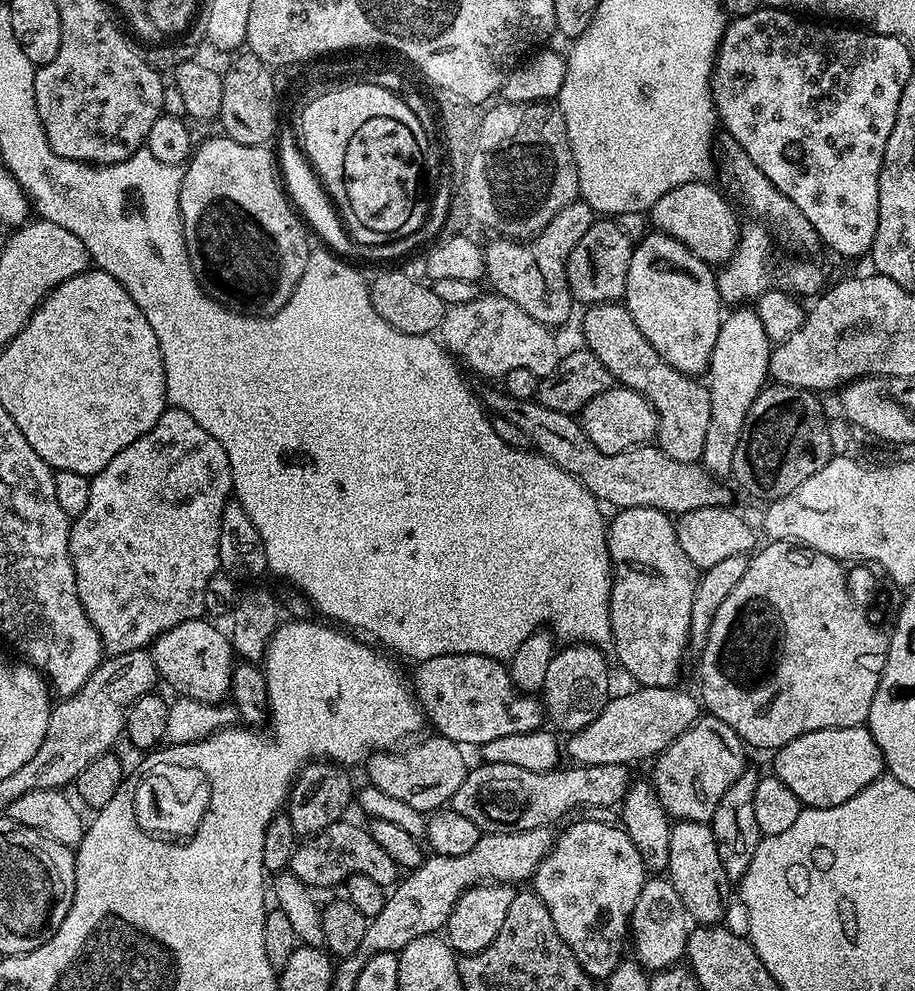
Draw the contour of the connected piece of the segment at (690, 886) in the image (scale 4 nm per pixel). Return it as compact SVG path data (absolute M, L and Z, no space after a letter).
M678 820L670 830L670 862L666 869L666 879L670 881L682 898L682 906L687 915L700 926L716 926L728 912L728 888L730 881L726 878L726 870L722 870L722 861L718 858L718 842L714 842L711 823L703 824L693 820Z

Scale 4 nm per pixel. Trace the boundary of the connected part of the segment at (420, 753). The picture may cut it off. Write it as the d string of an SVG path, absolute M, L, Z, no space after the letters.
M431 735L426 737L425 740L417 739L412 742L417 742L417 744L409 743L407 745L409 748L401 756L392 756L396 754L373 754L369 756L366 761L366 769L368 768L367 783L371 787L382 790L382 794L390 794L390 798L399 798L401 802L406 802L406 806L414 806L414 810L419 812L431 814L443 809L451 801L454 790L458 790L458 786L462 786L470 764L469 761L464 761L465 749L461 745L445 736Z

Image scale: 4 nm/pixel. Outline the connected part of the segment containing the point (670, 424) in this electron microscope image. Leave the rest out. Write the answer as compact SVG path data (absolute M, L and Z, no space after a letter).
M620 302L594 304L584 316L584 340L617 385L642 394L656 412L655 443L674 462L695 464L706 446L706 429L710 426L710 394L699 379L680 372L666 362L646 342L646 334L638 330L638 322Z

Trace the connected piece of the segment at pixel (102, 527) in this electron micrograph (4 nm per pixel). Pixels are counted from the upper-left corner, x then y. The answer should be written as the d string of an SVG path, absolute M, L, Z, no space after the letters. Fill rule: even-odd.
M165 407L164 413L154 422L154 426L142 438L130 442L126 450L122 450L110 461L101 472L91 477L90 506L82 510L82 514L71 521L68 529L68 557L74 566L74 578L78 586L78 598L82 602L82 610L86 618L98 630L103 651L108 656L126 654L130 650L148 648L163 632L178 626L187 620L198 620L205 615L204 599L206 598L206 582L210 582L212 575L218 571L218 530L222 522L222 510L228 505L232 491L232 471L230 462L226 458L226 450L186 410Z

